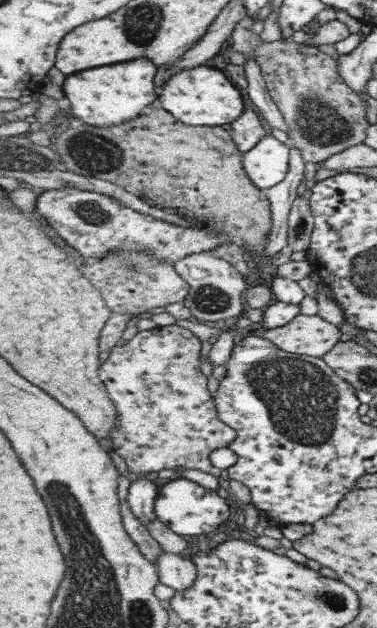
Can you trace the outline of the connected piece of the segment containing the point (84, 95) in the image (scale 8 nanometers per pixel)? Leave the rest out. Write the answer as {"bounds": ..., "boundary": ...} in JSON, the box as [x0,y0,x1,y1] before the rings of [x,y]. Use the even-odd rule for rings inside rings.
{"bounds":[63,60,159,128],"boundary":[[[131,60],[129,64],[113,64],[113,68],[91,68],[89,72],[79,72],[63,82],[64,96],[71,106],[72,117],[79,117],[83,124],[98,128],[116,127],[139,116],[153,100],[157,100],[155,76],[159,68],[153,60]]]}

